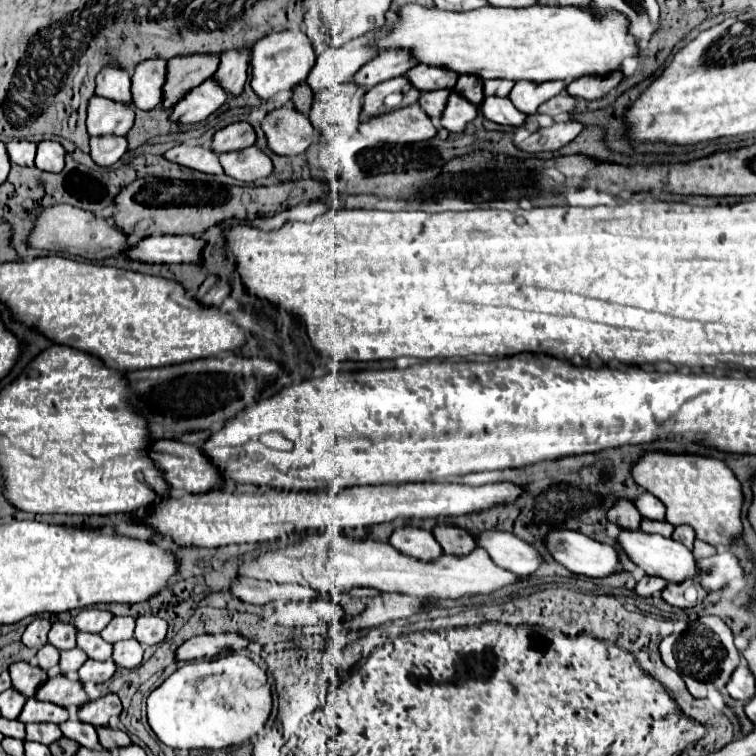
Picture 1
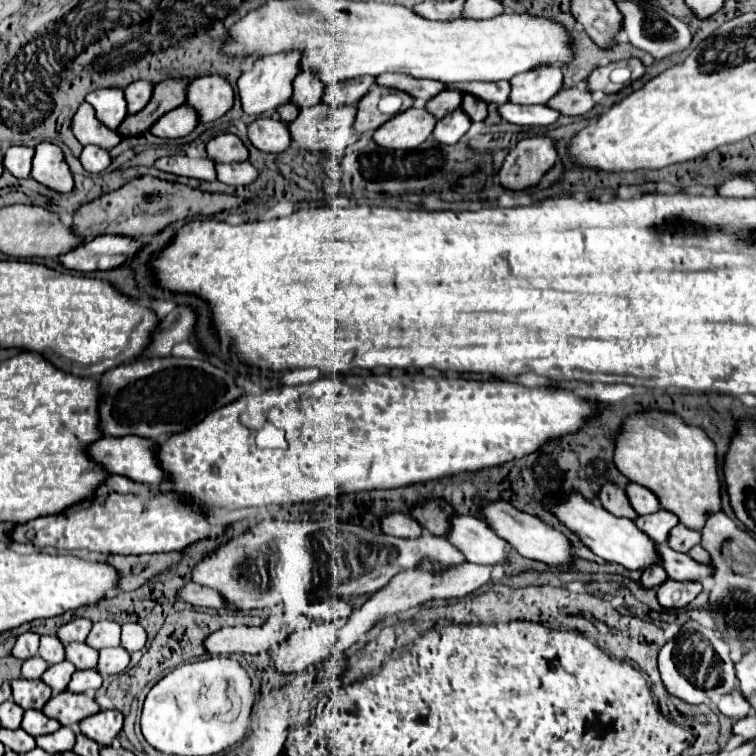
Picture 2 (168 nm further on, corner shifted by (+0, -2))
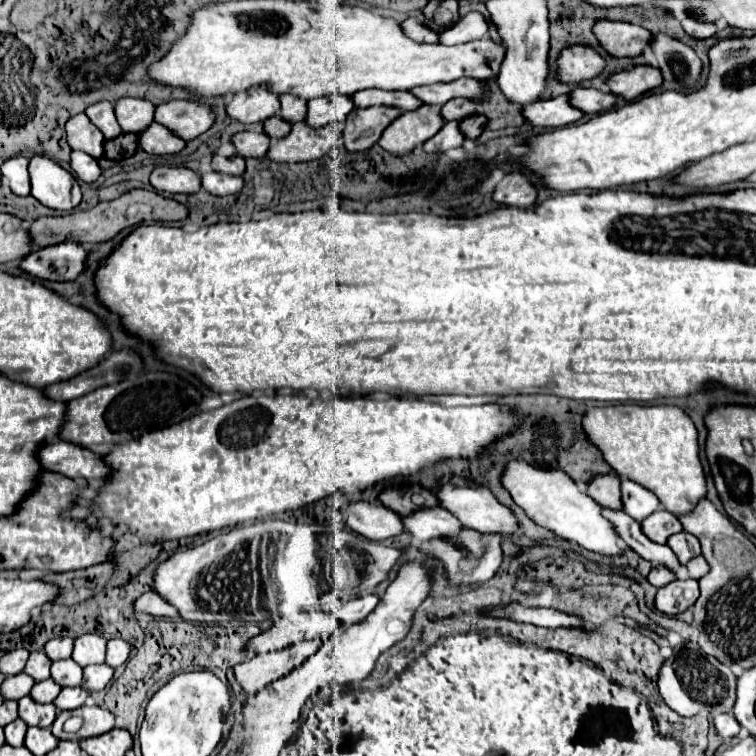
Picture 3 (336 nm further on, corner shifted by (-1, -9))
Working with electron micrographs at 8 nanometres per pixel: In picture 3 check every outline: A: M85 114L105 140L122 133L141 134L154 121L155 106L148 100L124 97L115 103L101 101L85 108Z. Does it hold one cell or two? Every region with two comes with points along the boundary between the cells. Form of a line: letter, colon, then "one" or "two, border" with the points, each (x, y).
A: two, border (114, 103), (112, 111), (118, 127), (123, 132)

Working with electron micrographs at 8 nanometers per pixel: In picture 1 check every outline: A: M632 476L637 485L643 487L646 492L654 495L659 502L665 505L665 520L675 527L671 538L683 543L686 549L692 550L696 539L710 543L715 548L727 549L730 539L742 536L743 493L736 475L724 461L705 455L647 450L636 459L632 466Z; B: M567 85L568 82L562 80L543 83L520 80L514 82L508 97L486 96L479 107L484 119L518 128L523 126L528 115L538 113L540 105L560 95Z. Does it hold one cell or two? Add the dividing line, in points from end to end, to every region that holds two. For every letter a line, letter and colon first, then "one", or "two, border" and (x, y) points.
A: two, border (675, 527), (678, 524), (687, 524), (694, 531), (696, 538)
B: two, border (508, 97), (519, 110), (527, 115)

